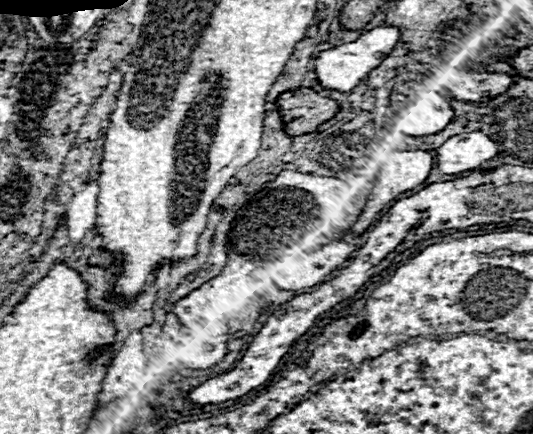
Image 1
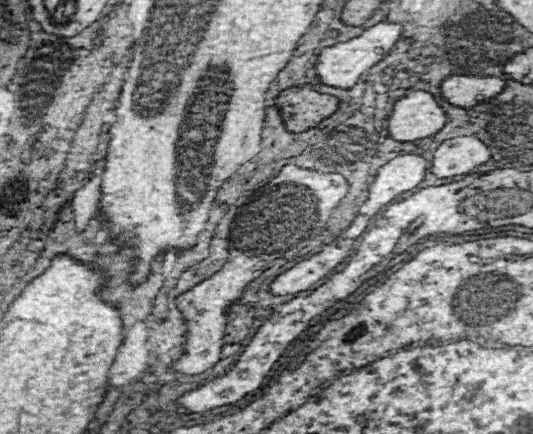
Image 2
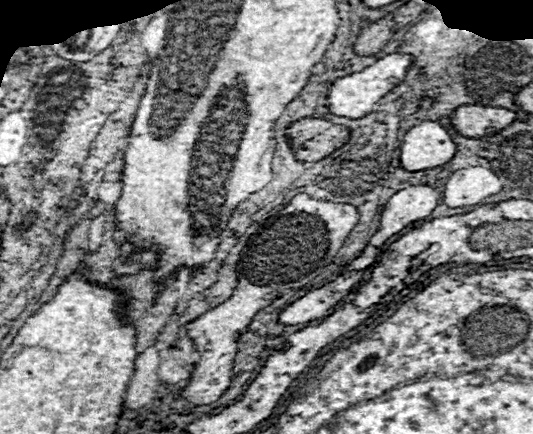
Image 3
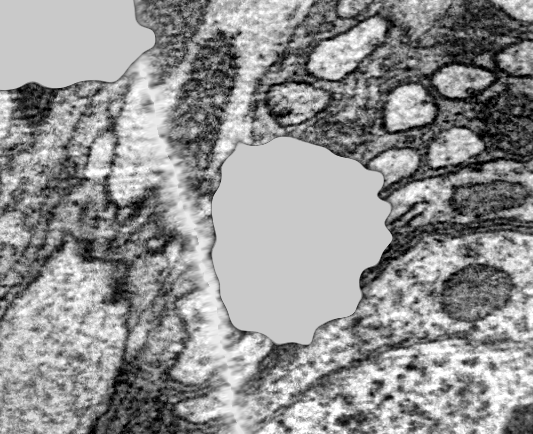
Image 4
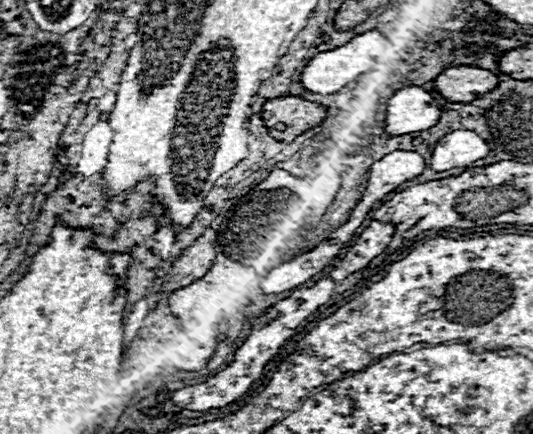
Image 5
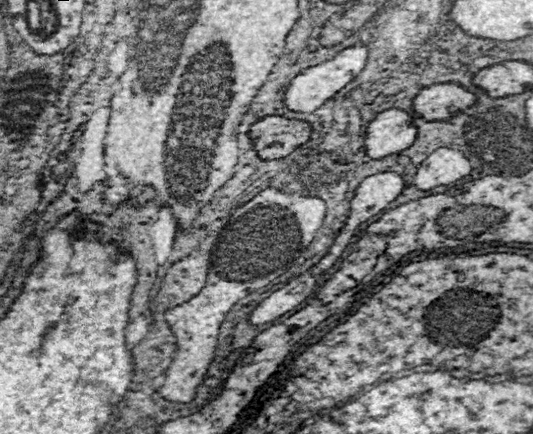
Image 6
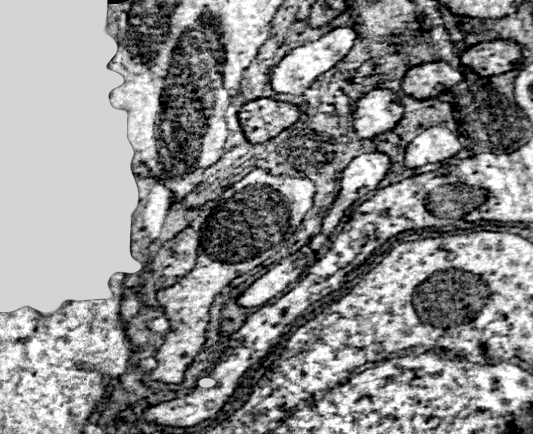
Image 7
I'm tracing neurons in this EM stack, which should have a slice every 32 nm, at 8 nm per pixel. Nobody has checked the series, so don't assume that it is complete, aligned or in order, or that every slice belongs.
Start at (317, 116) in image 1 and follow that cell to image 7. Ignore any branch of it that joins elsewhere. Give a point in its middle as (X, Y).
(261, 120)

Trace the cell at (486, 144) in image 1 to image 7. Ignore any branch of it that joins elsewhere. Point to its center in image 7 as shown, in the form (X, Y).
(436, 145)

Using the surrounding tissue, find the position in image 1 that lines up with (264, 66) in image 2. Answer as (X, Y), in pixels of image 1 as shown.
(260, 70)

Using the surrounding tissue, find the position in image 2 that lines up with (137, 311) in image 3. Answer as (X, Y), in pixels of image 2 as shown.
(125, 283)

